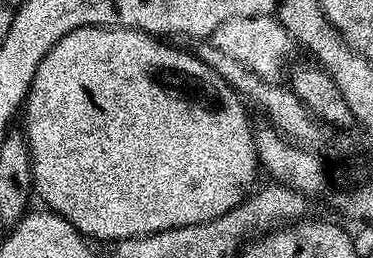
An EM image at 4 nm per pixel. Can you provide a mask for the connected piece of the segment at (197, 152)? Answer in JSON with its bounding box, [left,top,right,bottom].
[24,26,256,242]

